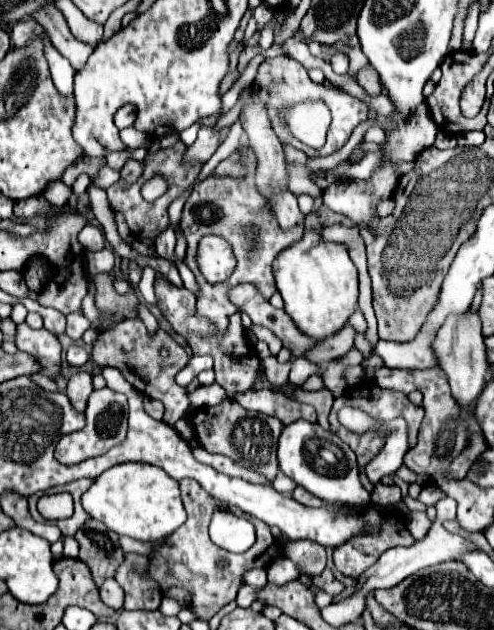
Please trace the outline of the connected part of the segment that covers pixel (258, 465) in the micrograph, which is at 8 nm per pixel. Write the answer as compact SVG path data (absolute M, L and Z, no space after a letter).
M223 399L215 407L195 409L189 415L189 423L195 431L199 445L209 453L223 453L229 459L237 461L243 467L249 467L261 473L267 481L273 481L279 465L277 465L277 439L281 435L283 423L277 417L269 417L263 413L253 413L237 405L235 399Z

